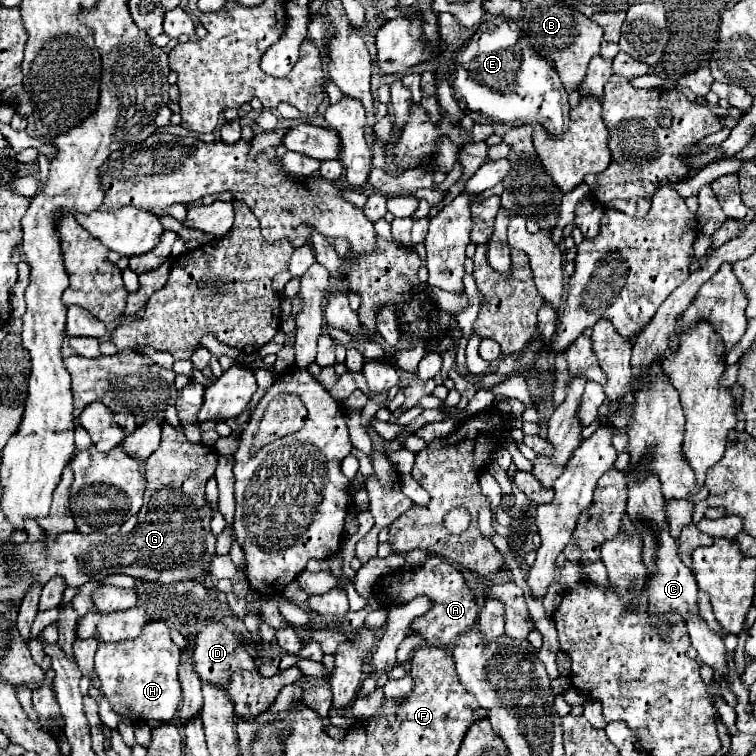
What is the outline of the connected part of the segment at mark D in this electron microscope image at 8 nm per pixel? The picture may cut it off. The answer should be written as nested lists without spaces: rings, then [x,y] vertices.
[[[212,623],[198,631],[196,645],[194,645],[194,659],[196,659],[196,671],[204,683],[216,683],[216,685],[226,687],[226,691],[232,695],[232,699],[236,703],[238,719],[242,719],[242,721],[260,717],[274,703],[274,699],[282,687],[298,683],[304,677],[298,667],[290,667],[286,671],[276,673],[270,679],[264,679],[256,671],[254,661],[252,661],[250,653],[244,649],[244,645],[222,623]]]

